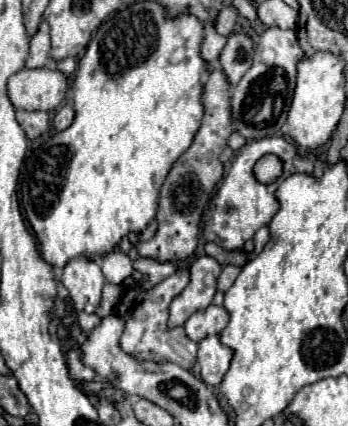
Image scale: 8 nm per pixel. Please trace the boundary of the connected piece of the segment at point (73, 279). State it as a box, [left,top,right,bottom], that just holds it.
[61,255,105,313]

